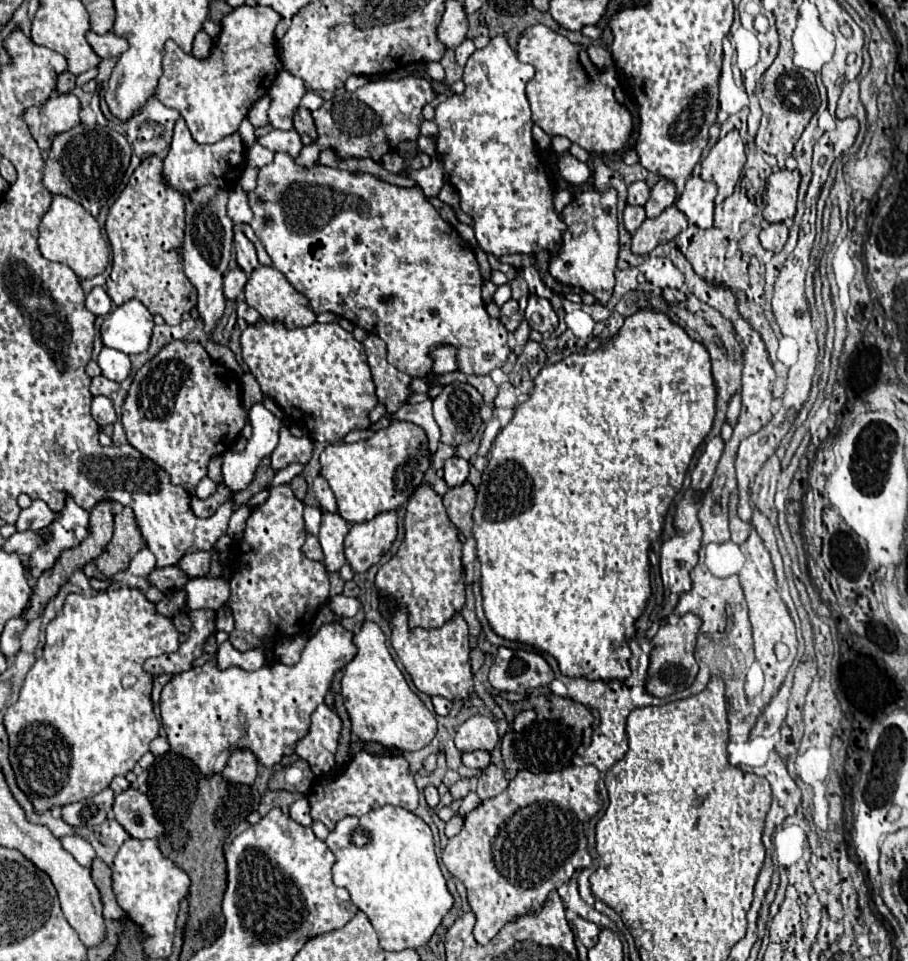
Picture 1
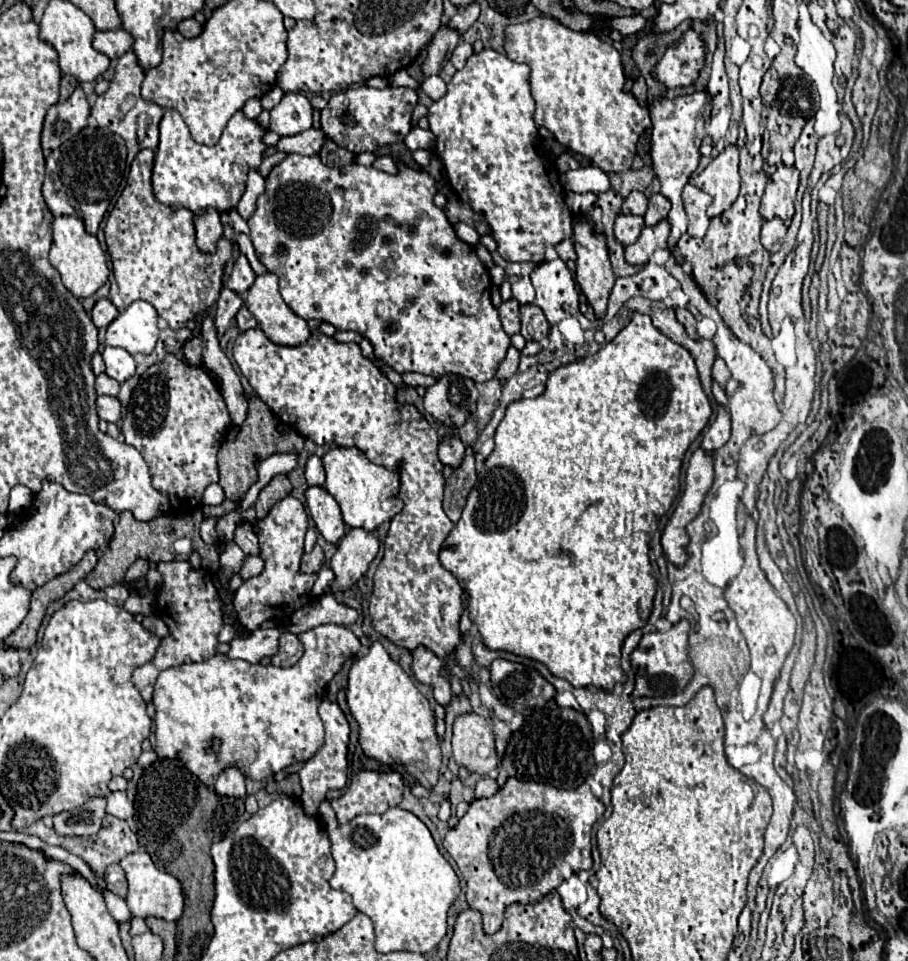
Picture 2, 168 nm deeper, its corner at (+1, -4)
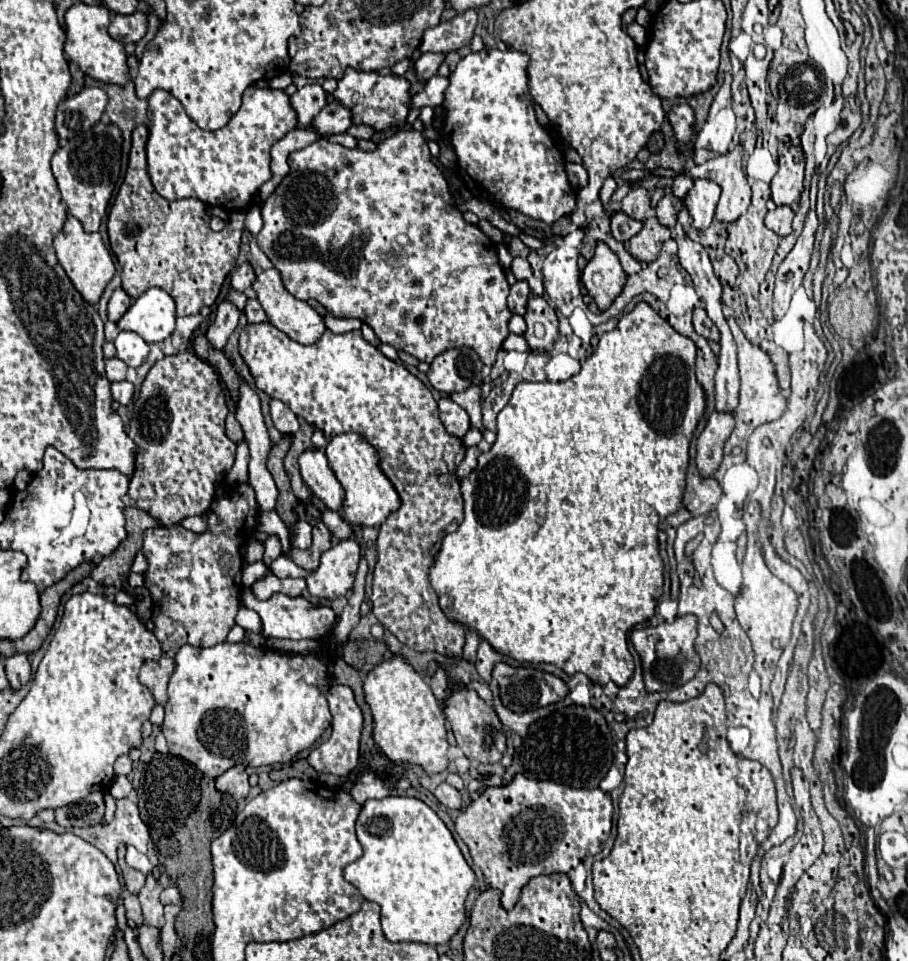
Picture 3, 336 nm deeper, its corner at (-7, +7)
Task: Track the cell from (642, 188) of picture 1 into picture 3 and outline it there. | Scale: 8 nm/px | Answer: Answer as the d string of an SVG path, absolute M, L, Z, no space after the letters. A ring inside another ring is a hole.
M644 187L630 189L630 193L622 199L622 211L636 221L644 221L648 209L650 209L650 195Z

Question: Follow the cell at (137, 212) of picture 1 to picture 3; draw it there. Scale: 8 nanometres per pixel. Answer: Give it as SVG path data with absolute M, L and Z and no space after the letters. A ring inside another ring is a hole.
M136 125L132 131L132 147L130 147L130 161L126 169L126 177L120 185L120 191L114 199L114 205L108 213L108 239L110 247L122 267L122 289L130 297L140 297L150 287L160 287L168 291L176 301L178 315L194 315L202 307L214 305L220 287L226 275L236 267L238 251L240 251L240 237L244 231L244 213L232 213L232 221L224 227L224 231L210 229L210 215L206 205L200 199L180 199L168 201L160 197L148 177L146 171L146 141L148 141L148 127Z

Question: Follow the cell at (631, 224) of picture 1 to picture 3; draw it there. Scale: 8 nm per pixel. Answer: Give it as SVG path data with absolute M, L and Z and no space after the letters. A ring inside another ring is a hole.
M618 211L610 217L610 227L612 227L612 235L616 241L620 243L628 243L640 229L642 229L642 223L628 217L626 213Z

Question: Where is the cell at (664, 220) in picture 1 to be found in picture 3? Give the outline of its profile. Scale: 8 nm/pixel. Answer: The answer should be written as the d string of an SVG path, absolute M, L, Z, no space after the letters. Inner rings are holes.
M648 217L642 225L642 231L628 241L628 251L634 259L652 263L656 261L666 239L670 239L670 229L660 225L656 217Z

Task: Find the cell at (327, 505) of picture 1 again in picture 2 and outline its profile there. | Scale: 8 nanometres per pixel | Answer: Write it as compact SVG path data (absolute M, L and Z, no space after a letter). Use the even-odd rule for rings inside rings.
M310 456L306 464L306 482L308 486L324 486L324 466L318 456Z

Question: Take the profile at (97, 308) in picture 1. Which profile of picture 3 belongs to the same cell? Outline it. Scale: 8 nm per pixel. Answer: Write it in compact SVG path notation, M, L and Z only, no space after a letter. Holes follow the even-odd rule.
M116 289L110 303L108 303L108 319L112 323L116 323L132 305L132 297L128 297L128 293L124 289Z

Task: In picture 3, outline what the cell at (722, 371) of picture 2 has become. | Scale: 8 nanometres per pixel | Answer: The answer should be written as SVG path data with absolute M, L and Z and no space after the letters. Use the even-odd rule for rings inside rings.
M702 307L694 309L694 329L698 335L706 337L708 341L718 341L720 333L716 329L716 325L710 321L710 317L706 315L706 311Z

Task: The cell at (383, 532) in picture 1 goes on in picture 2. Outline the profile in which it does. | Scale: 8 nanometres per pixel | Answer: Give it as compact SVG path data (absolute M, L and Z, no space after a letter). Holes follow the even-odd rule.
M364 528L348 530L346 536L338 542L338 550L330 562L330 568L336 574L332 582L332 592L346 590L356 584L366 574L378 550L380 540L374 532L366 532Z

